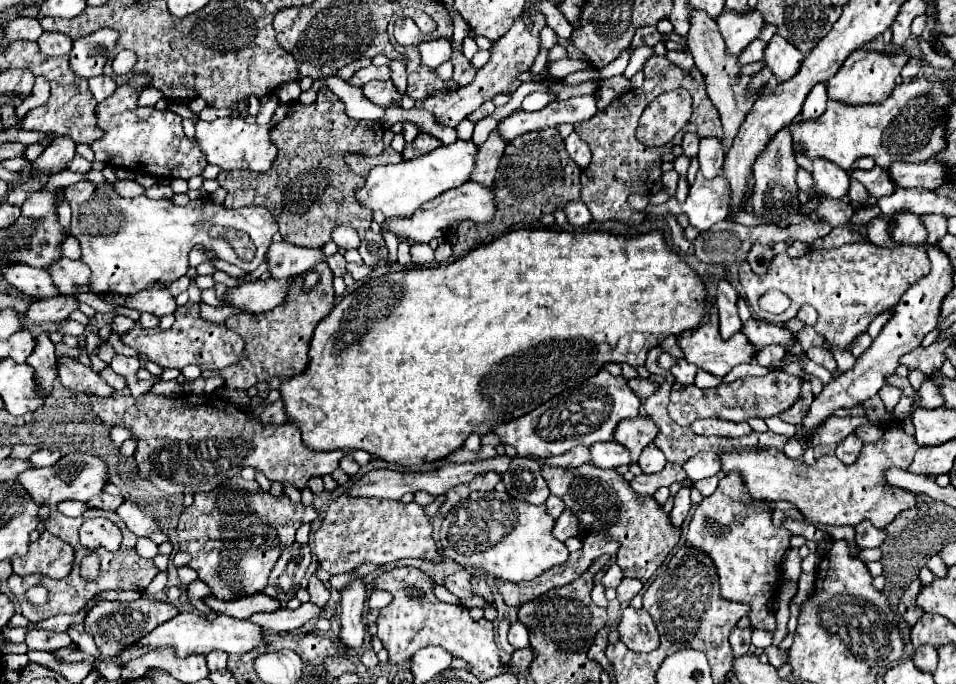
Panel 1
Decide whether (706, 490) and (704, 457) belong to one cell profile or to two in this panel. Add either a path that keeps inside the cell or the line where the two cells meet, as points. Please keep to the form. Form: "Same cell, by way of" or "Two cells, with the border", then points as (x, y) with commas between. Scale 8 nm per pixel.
Two cells, with the border (694, 483), (698, 482), (699, 480), (710, 478), (711, 476), (721, 475)

